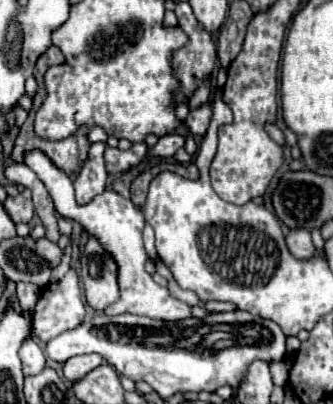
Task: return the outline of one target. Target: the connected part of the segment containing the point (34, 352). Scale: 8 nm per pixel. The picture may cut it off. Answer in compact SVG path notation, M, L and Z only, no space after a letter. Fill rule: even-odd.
M26 339L24 345L20 347L20 361L22 361L24 375L38 375L46 365L44 351L32 339Z

